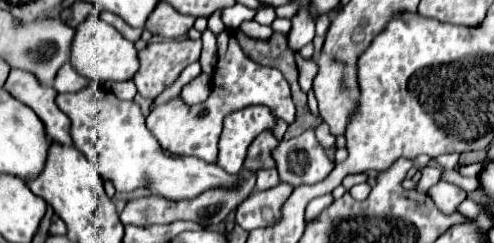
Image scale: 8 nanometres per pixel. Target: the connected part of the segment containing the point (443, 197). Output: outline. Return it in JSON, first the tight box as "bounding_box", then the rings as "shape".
{"bounding_box":[430,181,467,213],"shape":[[[440,181],[434,187],[430,187],[430,197],[444,213],[456,213],[456,207],[465,200],[467,193],[448,181]]]}

